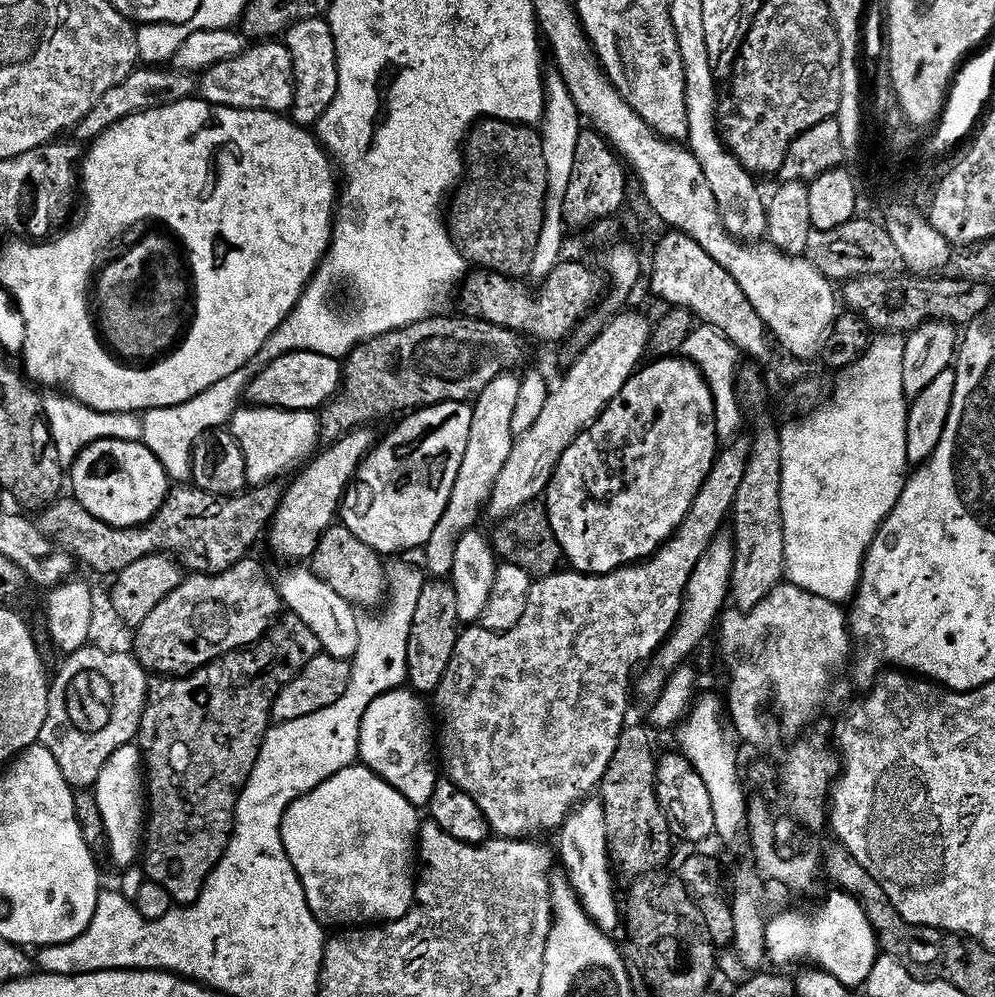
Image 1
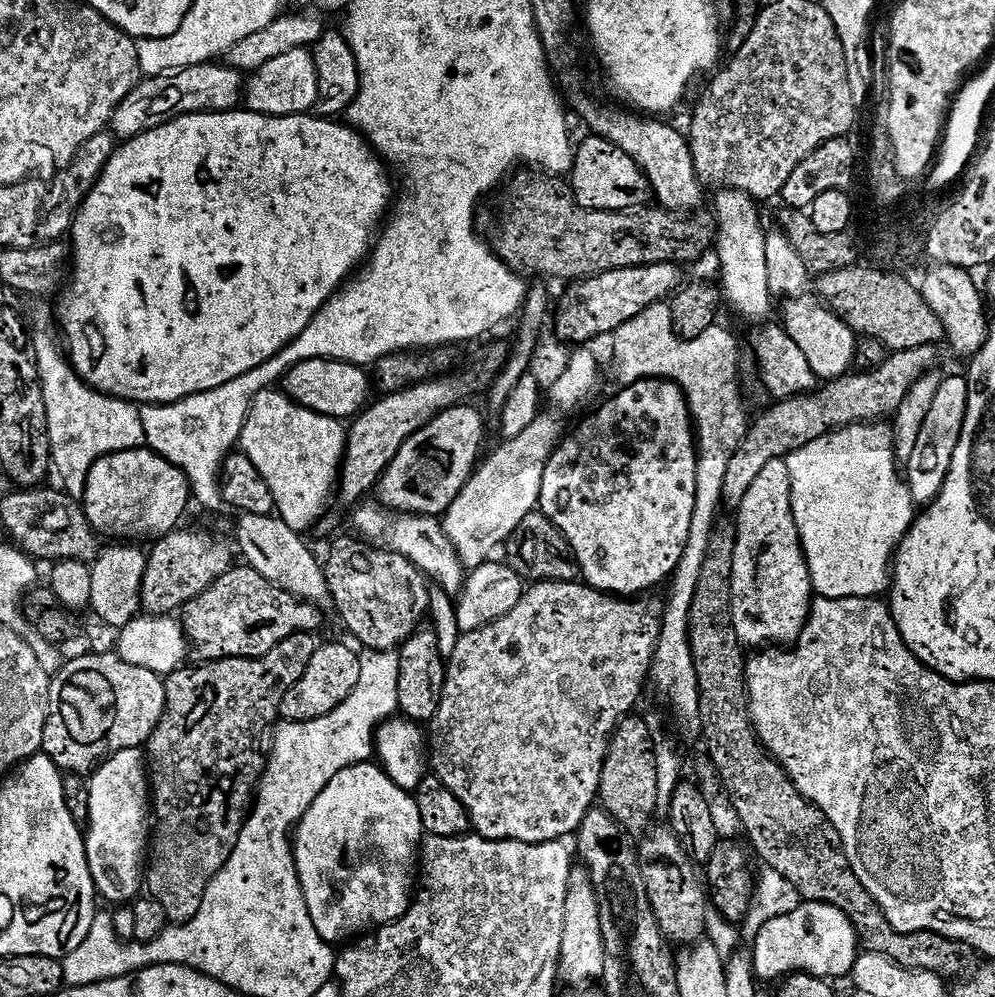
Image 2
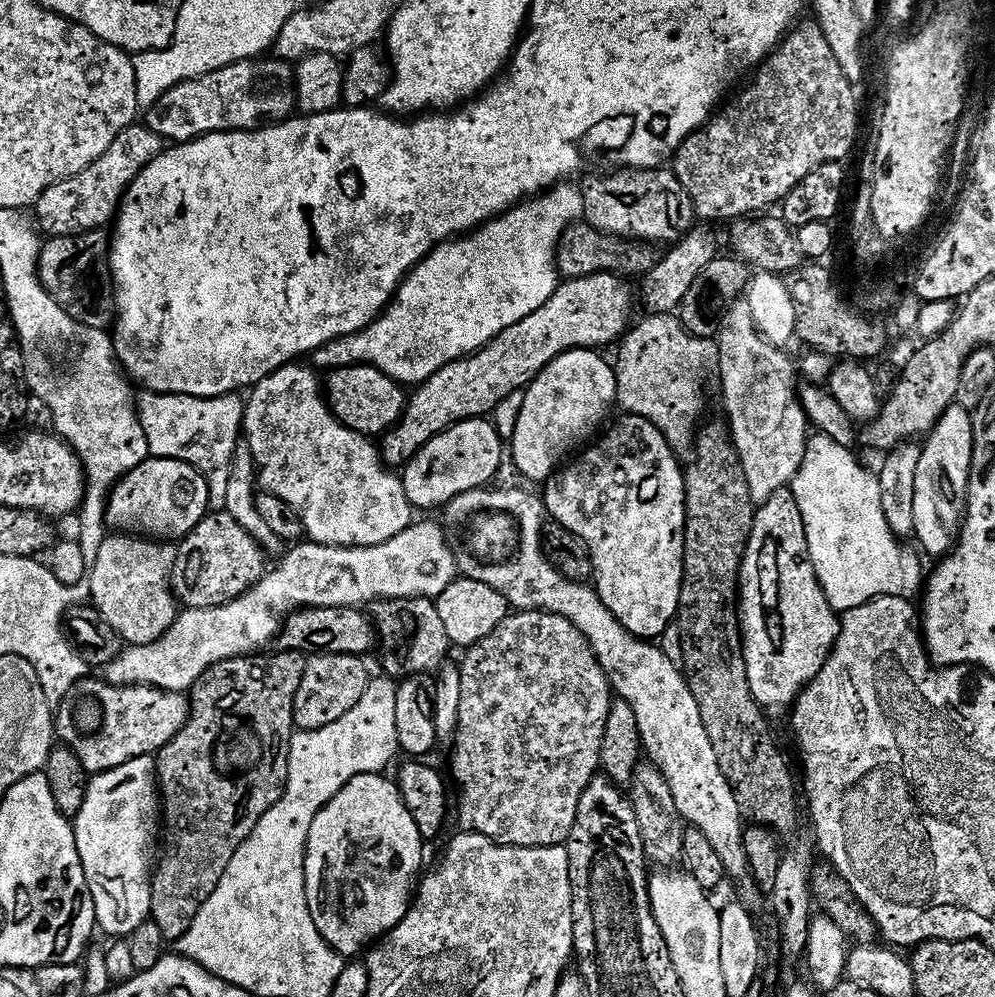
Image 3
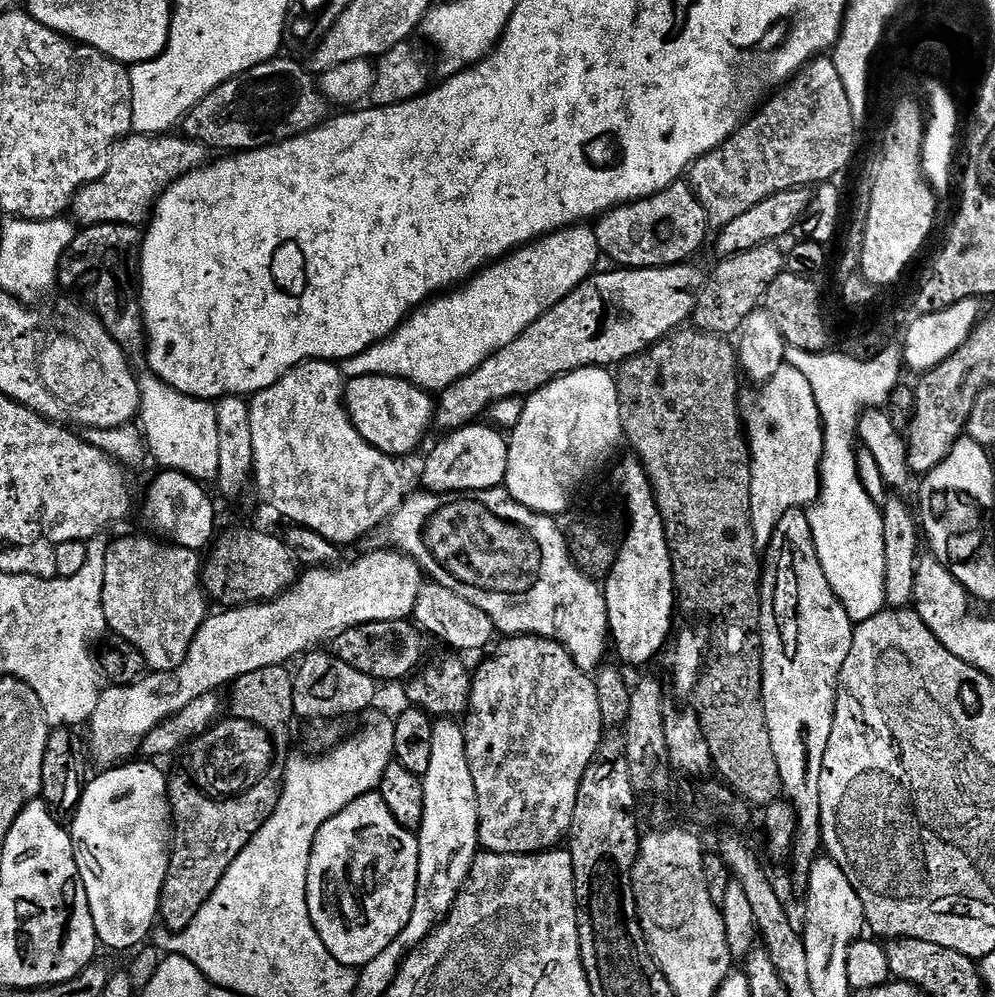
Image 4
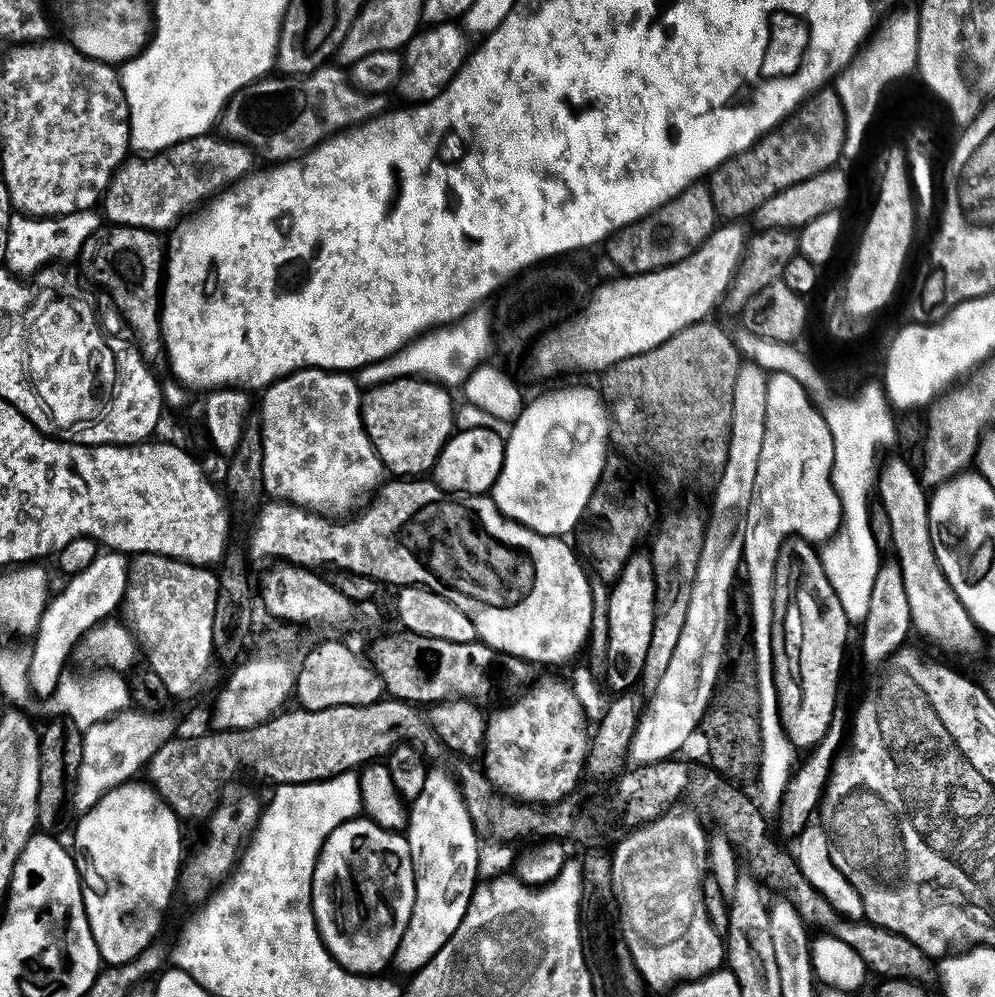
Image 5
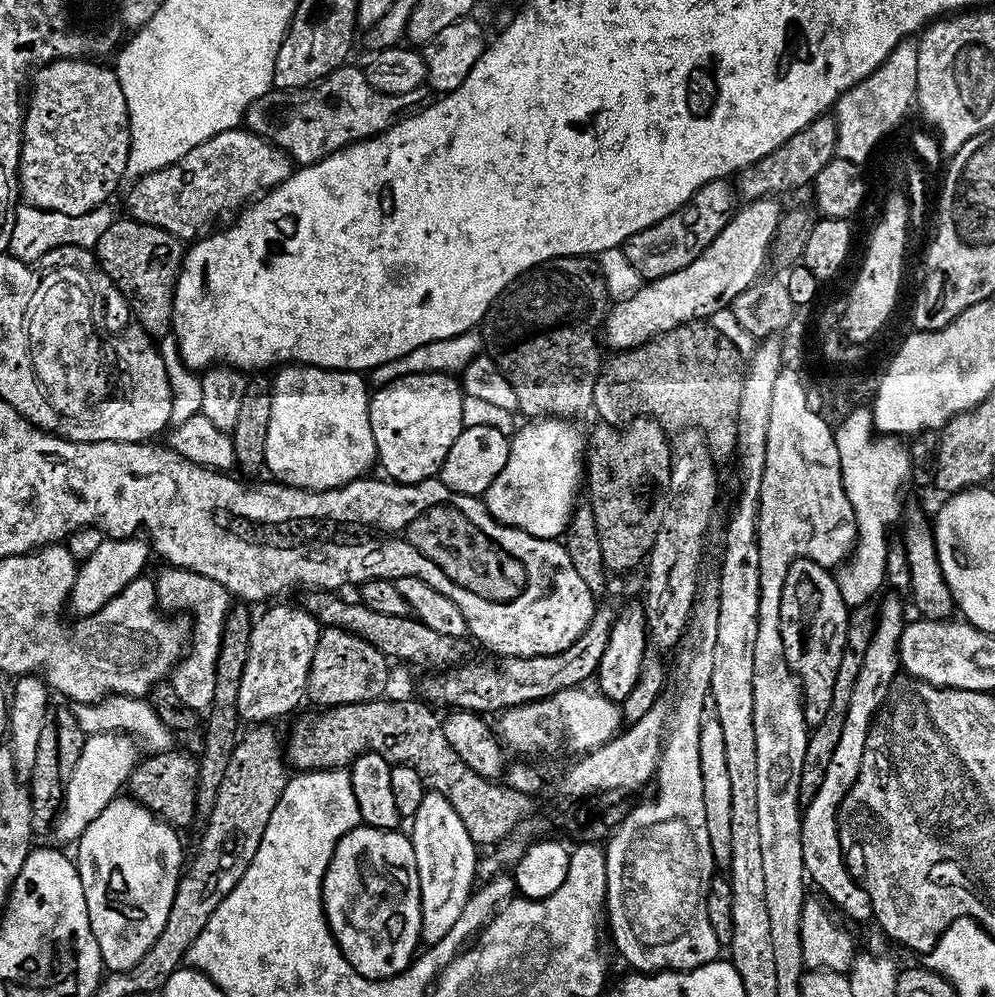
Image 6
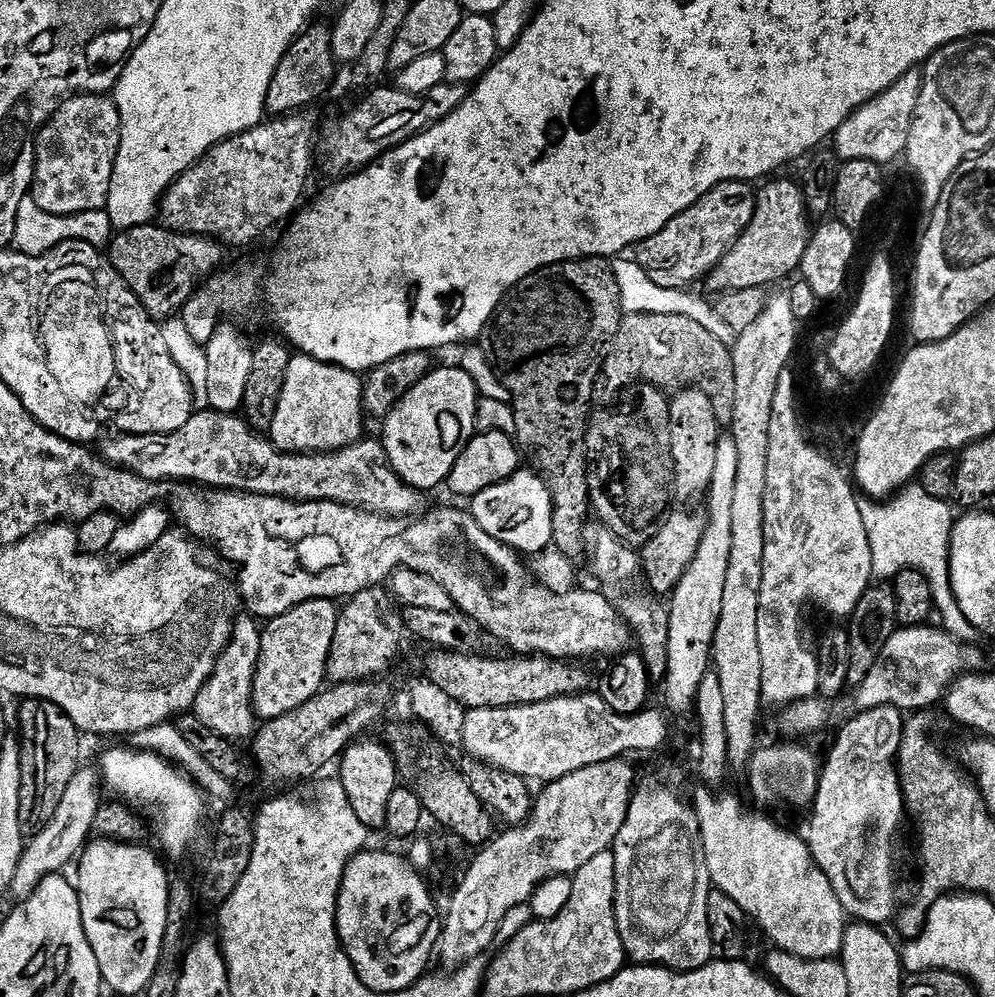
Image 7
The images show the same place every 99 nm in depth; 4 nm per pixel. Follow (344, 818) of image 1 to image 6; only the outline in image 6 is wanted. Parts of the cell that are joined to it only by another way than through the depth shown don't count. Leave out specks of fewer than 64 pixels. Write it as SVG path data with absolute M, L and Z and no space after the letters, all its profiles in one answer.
M367 826L358 827L350 834L343 836L338 842L336 853L330 862L328 873L324 879L324 913L328 915L328 924L332 928L332 936L335 938L337 946L340 947L342 954L350 962L350 966L354 966L354 970L358 970L358 974L362 974L367 980L389 980L408 971L409 966L417 959L418 953L421 951L421 936L423 934L418 861L415 858L415 848L411 839L405 833L403 836L400 830L369 828Z

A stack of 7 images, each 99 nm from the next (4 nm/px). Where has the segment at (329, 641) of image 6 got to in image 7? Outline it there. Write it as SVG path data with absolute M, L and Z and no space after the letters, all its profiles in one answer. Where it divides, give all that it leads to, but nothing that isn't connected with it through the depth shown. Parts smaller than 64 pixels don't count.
M371 587L362 590L349 599L339 609L336 617L336 629L334 630L334 642L330 646L330 658L328 659L327 679L332 684L358 684L362 680L376 680L396 660L400 652L400 643L406 637L406 629L401 609L387 587Z

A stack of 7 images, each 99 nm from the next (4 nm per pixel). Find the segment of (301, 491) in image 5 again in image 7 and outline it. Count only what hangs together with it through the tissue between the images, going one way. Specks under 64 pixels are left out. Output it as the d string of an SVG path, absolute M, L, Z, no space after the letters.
M296 354L291 357L286 370L285 385L278 398L277 414L270 431L272 444L282 452L336 452L356 444L365 435L366 413L363 404L361 377L357 373L326 362L318 362L313 356Z

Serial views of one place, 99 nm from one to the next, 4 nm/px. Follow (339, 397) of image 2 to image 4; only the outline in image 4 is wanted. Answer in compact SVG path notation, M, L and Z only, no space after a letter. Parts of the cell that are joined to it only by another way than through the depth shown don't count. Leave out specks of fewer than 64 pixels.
M356 374L353 377L349 384L347 381L342 395L344 407L358 434L362 434L368 445L389 458L410 455L428 432L424 423L433 415L433 397L431 400L425 389L410 380L401 380L399 376Z

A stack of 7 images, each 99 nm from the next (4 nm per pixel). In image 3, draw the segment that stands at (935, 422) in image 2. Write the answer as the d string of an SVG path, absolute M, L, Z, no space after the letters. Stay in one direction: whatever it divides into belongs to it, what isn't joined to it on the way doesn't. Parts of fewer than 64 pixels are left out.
M953 402L942 413L920 449L918 475L914 478L914 536L935 558L943 558L955 549L968 511L972 451L976 448L976 428L972 418L968 410Z

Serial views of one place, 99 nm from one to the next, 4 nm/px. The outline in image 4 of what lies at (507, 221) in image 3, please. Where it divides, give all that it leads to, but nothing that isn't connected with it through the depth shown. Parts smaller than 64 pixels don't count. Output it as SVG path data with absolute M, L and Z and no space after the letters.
M564 226L545 235L539 242L523 245L499 262L475 273L463 286L447 294L437 295L431 302L413 311L387 340L355 357L355 371L360 374L399 376L401 380L410 380L425 390L443 390L470 374L497 348L505 348L507 344L517 340L532 323L540 319L549 307L548 296L557 295L556 288L577 288L583 280L597 271L596 263L599 260L602 260L602 253L591 227Z

